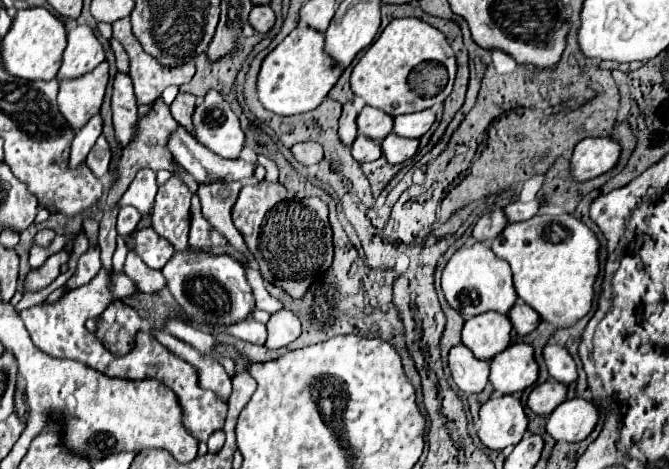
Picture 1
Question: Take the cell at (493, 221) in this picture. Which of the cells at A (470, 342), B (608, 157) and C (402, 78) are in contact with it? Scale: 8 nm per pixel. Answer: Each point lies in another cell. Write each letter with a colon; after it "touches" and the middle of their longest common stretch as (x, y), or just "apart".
A: apart
B: apart
C: apart

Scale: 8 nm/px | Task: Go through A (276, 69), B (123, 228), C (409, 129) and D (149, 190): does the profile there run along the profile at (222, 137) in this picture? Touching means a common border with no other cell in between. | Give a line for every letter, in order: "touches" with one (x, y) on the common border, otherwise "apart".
A: apart
B: apart
C: apart
D: apart

